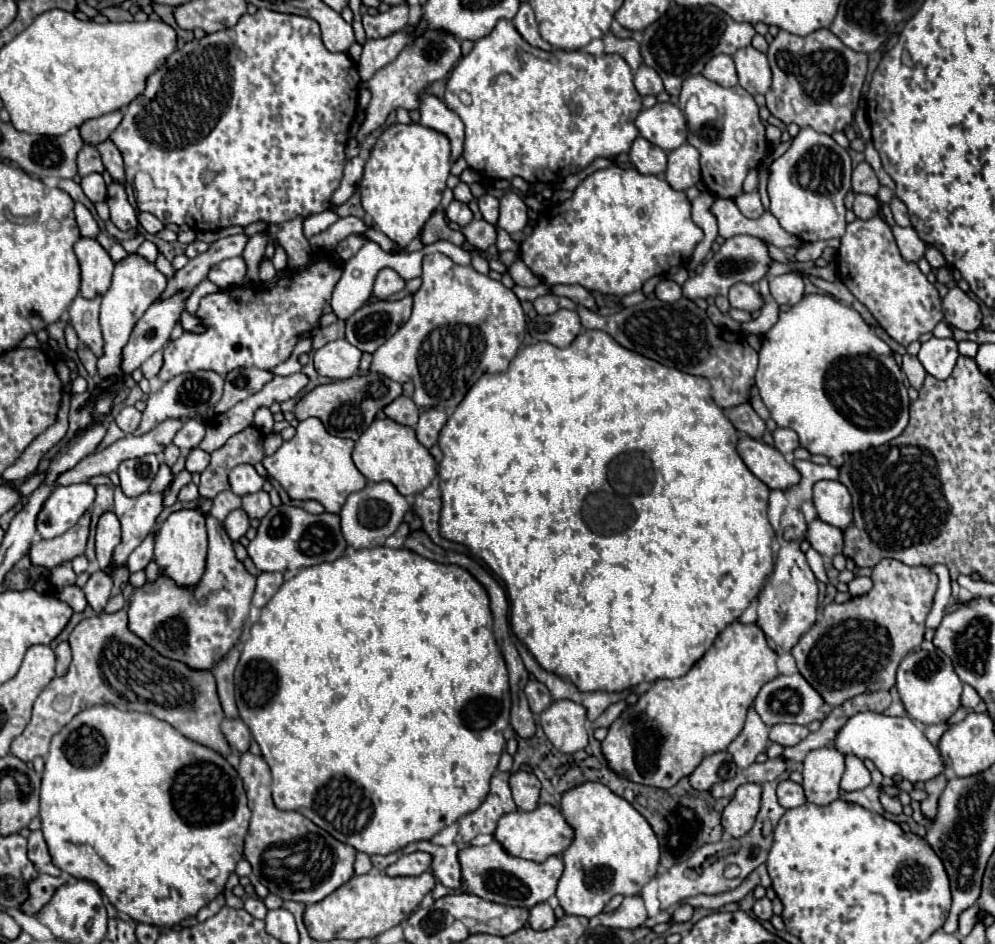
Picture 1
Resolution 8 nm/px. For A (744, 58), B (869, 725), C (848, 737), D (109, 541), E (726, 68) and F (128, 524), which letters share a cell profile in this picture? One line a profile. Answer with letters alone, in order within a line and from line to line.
A
B C
D
E
F

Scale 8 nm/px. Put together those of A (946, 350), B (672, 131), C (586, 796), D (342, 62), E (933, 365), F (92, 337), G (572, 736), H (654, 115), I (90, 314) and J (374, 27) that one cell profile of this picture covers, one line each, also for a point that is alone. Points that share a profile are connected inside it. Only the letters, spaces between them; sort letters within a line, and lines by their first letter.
A E
B H
C
D
F I
G
J

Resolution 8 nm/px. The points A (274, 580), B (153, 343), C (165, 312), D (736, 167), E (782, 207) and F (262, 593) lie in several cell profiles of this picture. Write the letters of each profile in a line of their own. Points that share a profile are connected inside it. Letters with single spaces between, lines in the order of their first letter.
A F
B C
D
E

